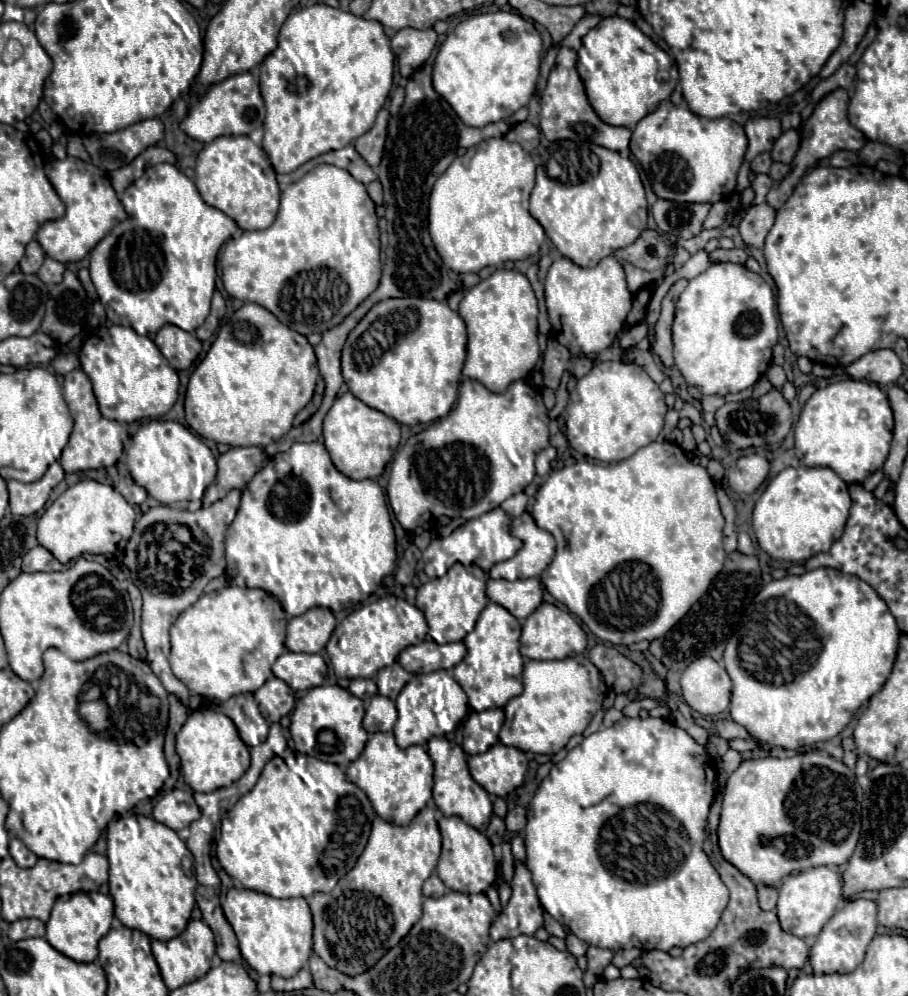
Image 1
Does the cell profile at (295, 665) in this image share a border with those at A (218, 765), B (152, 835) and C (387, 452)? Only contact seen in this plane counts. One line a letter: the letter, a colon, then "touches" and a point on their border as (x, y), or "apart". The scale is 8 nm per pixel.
A: apart
B: apart
C: apart

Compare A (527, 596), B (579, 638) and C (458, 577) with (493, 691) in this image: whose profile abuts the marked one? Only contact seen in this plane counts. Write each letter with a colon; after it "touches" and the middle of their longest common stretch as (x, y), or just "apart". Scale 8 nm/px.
A: touches (507, 610)
B: touches (519, 642)
C: touches (475, 621)

